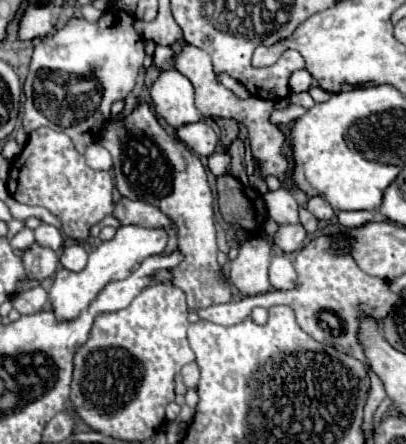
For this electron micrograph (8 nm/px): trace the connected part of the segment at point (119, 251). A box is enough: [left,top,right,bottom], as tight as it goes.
[48,226,168,320]

